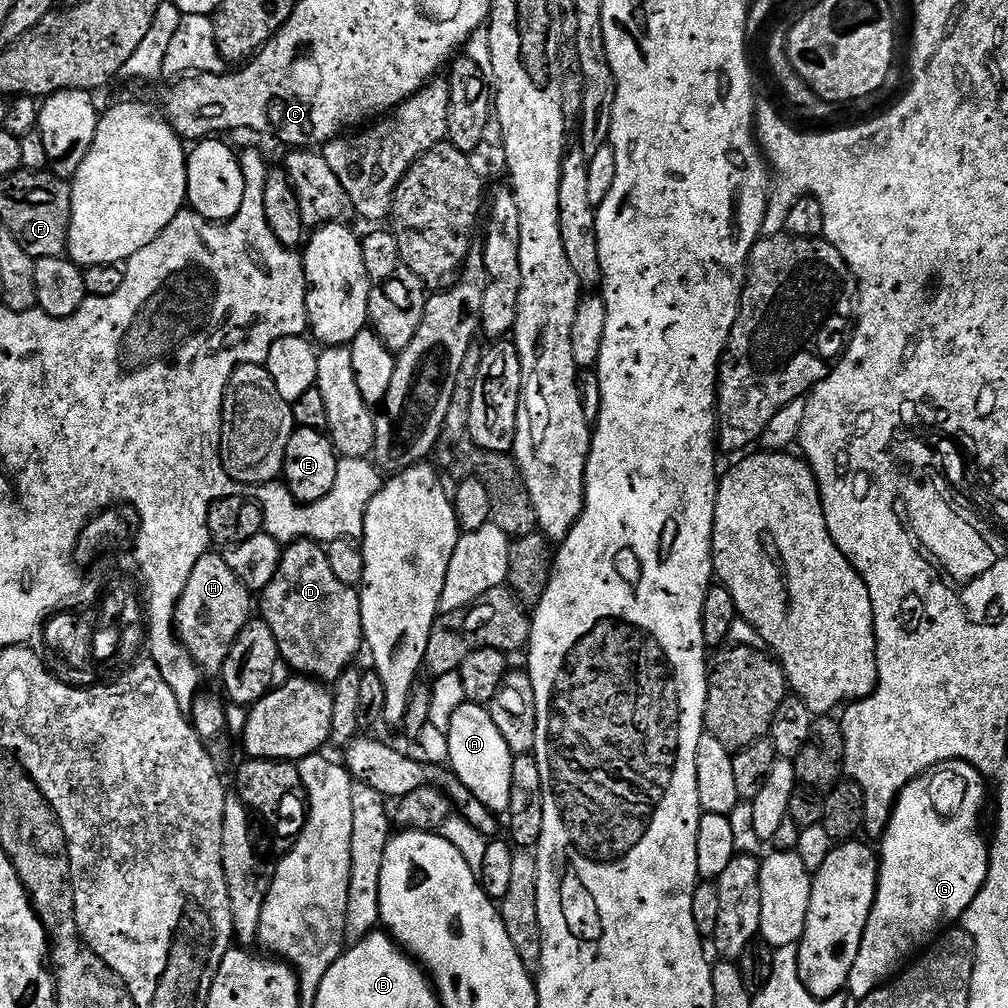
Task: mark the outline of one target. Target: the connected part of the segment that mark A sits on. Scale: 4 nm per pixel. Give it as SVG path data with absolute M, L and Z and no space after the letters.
M466 702L454 710L446 733L448 760L454 776L465 784L472 800L492 814L507 813L511 796L511 768L514 753L498 730L491 711L485 705Z

